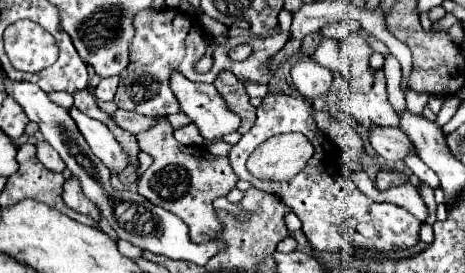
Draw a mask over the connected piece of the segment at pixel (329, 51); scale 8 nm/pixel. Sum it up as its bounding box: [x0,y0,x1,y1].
[313,38,339,70]

